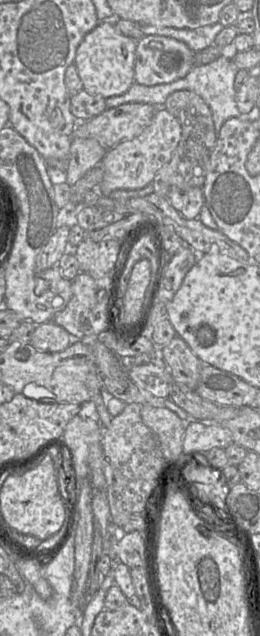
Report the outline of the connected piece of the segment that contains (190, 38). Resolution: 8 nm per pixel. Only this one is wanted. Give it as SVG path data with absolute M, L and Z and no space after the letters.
M220 22L195 29L177 29L172 27L156 27L142 25L144 36L160 35L184 42L194 52L201 51L213 44L217 34L223 29Z

